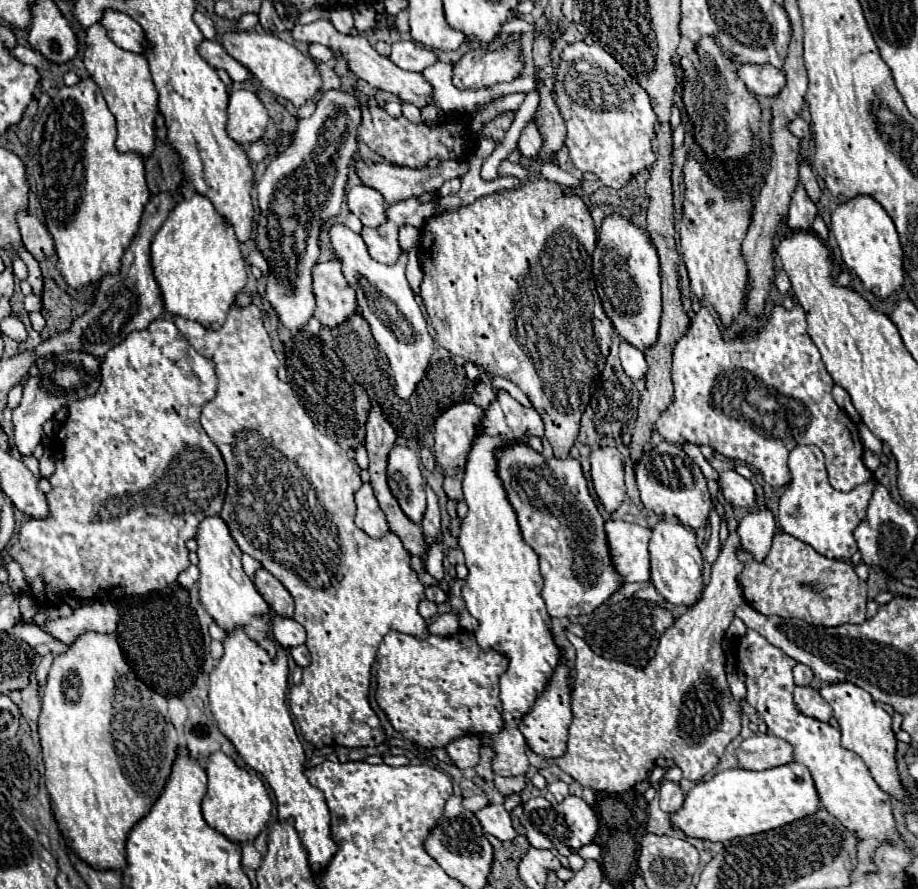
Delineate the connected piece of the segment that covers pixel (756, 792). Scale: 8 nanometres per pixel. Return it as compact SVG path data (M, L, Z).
M786 763L766 771L728 769L716 773L710 781L698 783L688 795L680 811L674 813L672 823L690 837L708 841L728 841L764 833L796 819L808 817L820 809L820 797L814 787L808 767L800 763Z

